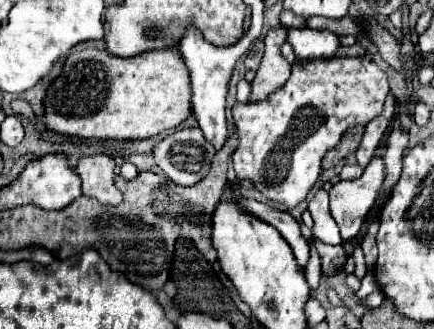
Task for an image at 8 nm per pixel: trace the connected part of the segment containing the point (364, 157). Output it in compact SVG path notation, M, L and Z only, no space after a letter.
M388 95L384 111L378 117L374 117L374 121L370 121L364 129L364 137L362 137L362 143L360 143L360 165L364 165L364 168L370 163L374 149L382 141L392 117L394 117L394 97Z

